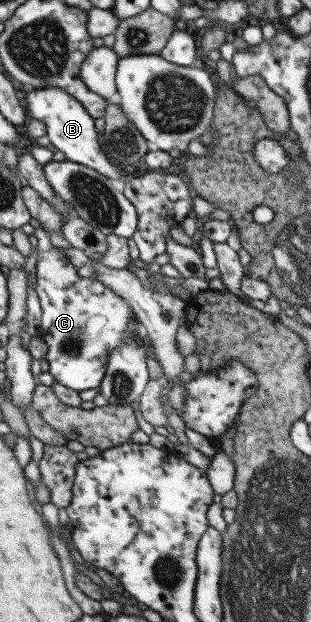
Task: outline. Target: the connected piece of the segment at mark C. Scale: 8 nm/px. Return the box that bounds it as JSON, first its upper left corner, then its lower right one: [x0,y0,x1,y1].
[34,229,138,392]

